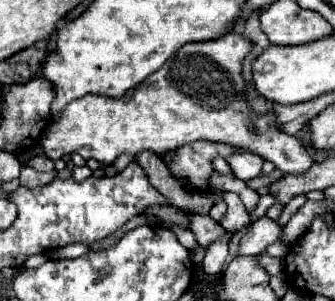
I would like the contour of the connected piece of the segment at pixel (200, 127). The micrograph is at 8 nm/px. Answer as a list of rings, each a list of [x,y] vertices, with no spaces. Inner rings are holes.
[[[228,32],[218,40],[186,44],[154,76],[148,76],[138,88],[130,88],[122,98],[84,96],[72,100],[54,124],[48,126],[40,148],[50,160],[78,152],[84,160],[94,158],[100,164],[112,164],[120,154],[152,150],[160,156],[184,144],[206,140],[250,150],[284,174],[306,172],[314,160],[300,138],[286,136],[274,126],[270,112],[256,118],[258,134],[250,130],[252,114],[242,94],[246,86],[242,80],[242,60],[250,50],[252,44],[236,32]]]

